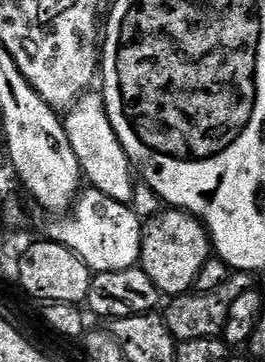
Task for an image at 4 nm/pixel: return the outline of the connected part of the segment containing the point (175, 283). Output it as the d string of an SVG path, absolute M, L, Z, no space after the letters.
M161 210L143 225L143 230L139 267L150 274L150 282L154 282L154 286L158 286L162 294L193 291L198 270L202 270L202 266L214 252L204 223L189 212Z

